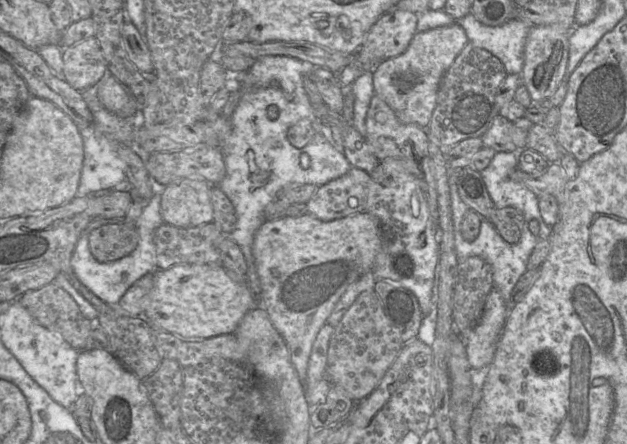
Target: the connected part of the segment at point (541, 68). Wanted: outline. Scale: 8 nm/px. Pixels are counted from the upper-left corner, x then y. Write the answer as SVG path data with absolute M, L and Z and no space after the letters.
M559 24L532 26L524 46L522 83L534 102L548 99L564 79L569 60L569 33L571 30Z

